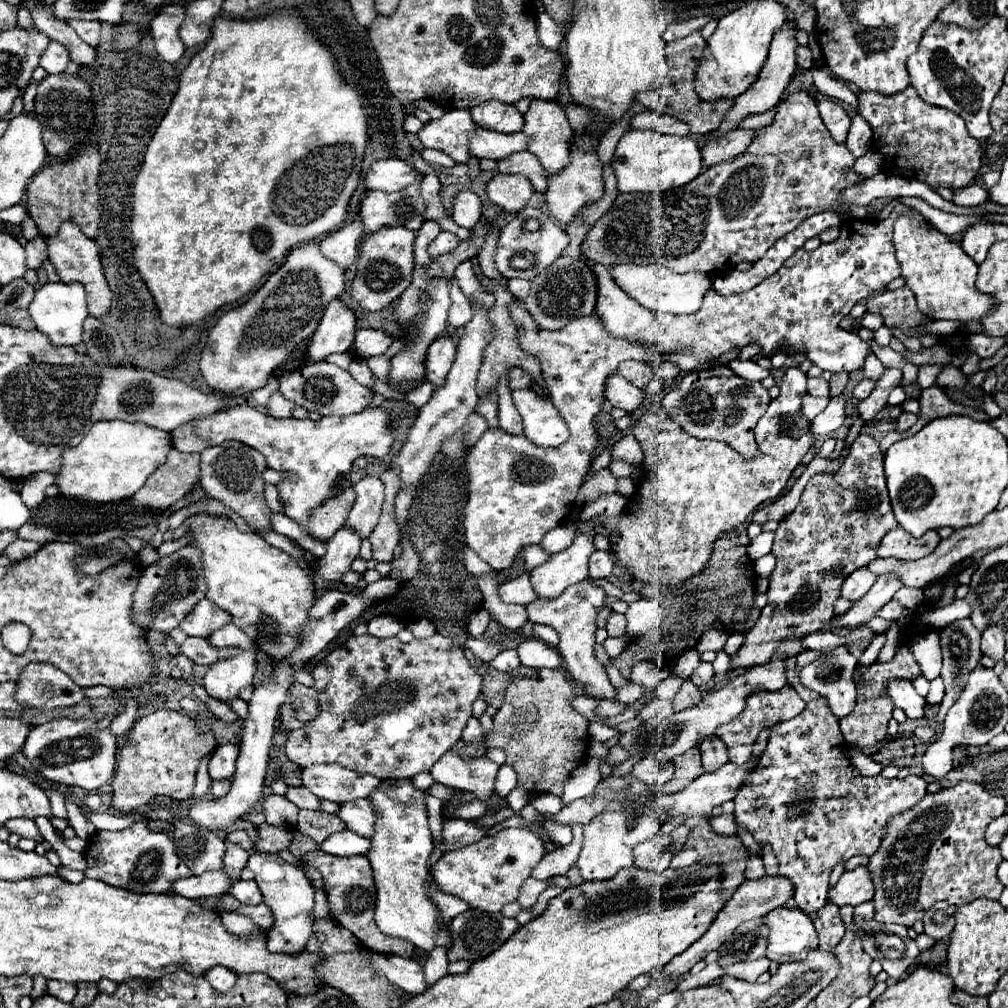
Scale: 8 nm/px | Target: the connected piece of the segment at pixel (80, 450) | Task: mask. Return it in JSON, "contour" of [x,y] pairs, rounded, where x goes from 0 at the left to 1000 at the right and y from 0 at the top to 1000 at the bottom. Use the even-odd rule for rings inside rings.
{"contour":[[[96,418],[76,443],[64,447],[61,467],[55,471],[55,481],[63,493],[80,495],[94,501],[118,499],[132,493],[142,483],[146,473],[160,459],[164,459],[168,447],[170,434],[166,428],[142,420]]]}

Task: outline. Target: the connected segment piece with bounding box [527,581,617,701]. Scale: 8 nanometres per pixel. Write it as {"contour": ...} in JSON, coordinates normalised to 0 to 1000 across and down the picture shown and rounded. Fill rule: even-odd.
{"contour":[[[576,576],[572,580],[566,580],[555,590],[553,594],[531,594],[529,598],[523,600],[523,612],[529,618],[541,618],[547,620],[557,636],[555,636],[555,648],[561,656],[561,664],[566,672],[568,678],[572,678],[572,684],[588,693],[602,693],[602,695],[612,695],[610,693],[610,682],[606,680],[600,662],[590,654],[588,650],[588,640],[590,640],[590,612],[594,604],[600,600],[600,586],[590,582],[584,576]]]}

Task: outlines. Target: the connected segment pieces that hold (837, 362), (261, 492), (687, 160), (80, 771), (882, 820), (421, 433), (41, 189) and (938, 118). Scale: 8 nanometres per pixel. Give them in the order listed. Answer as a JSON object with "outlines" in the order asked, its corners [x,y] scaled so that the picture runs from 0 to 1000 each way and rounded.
{"outlines":[[[[890,201],[886,211],[878,217],[878,219],[864,219],[864,217],[842,217],[834,223],[834,233],[828,241],[820,241],[814,243],[809,249],[799,249],[793,247],[791,251],[785,253],[783,259],[777,261],[777,265],[765,273],[763,277],[759,277],[757,281],[753,281],[749,287],[735,291],[735,293],[723,293],[717,295],[713,291],[709,291],[709,287],[705,287],[699,297],[697,297],[697,305],[695,309],[688,311],[688,313],[664,313],[664,311],[650,311],[644,309],[640,305],[636,305],[632,299],[628,299],[620,289],[616,289],[612,285],[612,281],[606,277],[604,267],[596,261],[590,259],[582,259],[584,265],[588,267],[590,275],[592,275],[592,305],[590,309],[596,313],[602,328],[610,334],[622,334],[626,338],[634,338],[634,340],[644,340],[650,344],[656,344],[660,348],[674,348],[680,352],[691,352],[693,356],[699,356],[703,352],[717,352],[727,344],[739,344],[739,342],[747,342],[753,340],[757,344],[755,352],[765,352],[767,348],[797,348],[811,364],[814,364],[816,368],[824,368],[824,370],[846,370],[856,366],[860,352],[864,350],[862,342],[852,334],[846,332],[842,328],[832,326],[832,318],[836,314],[842,313],[842,309],[846,307],[848,301],[862,297],[866,291],[874,291],[878,289],[878,283],[882,279],[886,279],[888,275],[892,275],[892,261],[888,257],[888,249],[886,249],[886,221],[894,211],[900,213],[908,213],[912,217],[916,217],[910,209]]],[[[225,438],[221,441],[207,443],[199,449],[197,481],[203,485],[207,493],[219,497],[223,503],[235,509],[251,527],[265,529],[269,527],[269,505],[263,499],[263,465],[265,457],[255,445],[237,438]]],[[[624,128],[614,138],[606,164],[610,168],[612,188],[616,191],[660,191],[682,184],[695,172],[695,148],[686,136]]],[[[53,713],[49,717],[35,719],[31,721],[21,743],[25,753],[49,775],[80,781],[84,785],[96,785],[100,779],[112,773],[114,745],[116,733],[110,729],[110,723],[96,723],[94,715],[90,713]]],[[[813,691],[797,703],[789,713],[771,717],[765,721],[759,747],[753,761],[747,765],[745,775],[737,779],[727,797],[729,813],[733,818],[741,820],[751,836],[765,836],[773,852],[773,866],[787,872],[789,894],[797,904],[809,906],[820,896],[822,868],[826,860],[840,854],[846,848],[866,848],[878,830],[878,822],[884,811],[894,805],[908,801],[918,791],[920,775],[912,769],[902,769],[898,773],[878,773],[878,771],[856,771],[844,753],[844,743],[834,731],[832,713],[824,707],[818,691]]],[[[467,301],[467,305],[469,305],[469,316],[461,322],[461,330],[457,334],[451,360],[445,368],[441,380],[438,382],[438,386],[432,386],[426,400],[416,406],[416,412],[412,414],[410,424],[406,426],[406,432],[404,432],[398,447],[388,457],[390,463],[394,463],[394,467],[398,471],[398,485],[412,483],[420,475],[420,471],[428,463],[432,451],[438,447],[439,439],[445,438],[451,432],[451,428],[461,422],[461,416],[471,408],[471,402],[475,398],[475,394],[471,390],[471,380],[473,380],[475,364],[479,358],[479,346],[483,344],[483,340],[489,332],[489,322],[483,318],[483,307],[475,307],[471,301]]],[[[88,144],[80,152],[76,152],[72,158],[51,162],[43,166],[37,174],[33,174],[27,186],[27,209],[43,235],[55,233],[59,223],[64,217],[70,217],[80,225],[80,229],[88,237],[94,237],[98,227],[98,207],[96,207],[98,164],[100,164],[98,146]]],[[[904,84],[890,94],[860,90],[852,92],[850,98],[850,112],[866,126],[866,144],[878,154],[880,170],[902,178],[914,178],[920,184],[936,184],[943,189],[951,189],[967,178],[975,148],[971,140],[959,132],[951,114],[920,104]]]]}

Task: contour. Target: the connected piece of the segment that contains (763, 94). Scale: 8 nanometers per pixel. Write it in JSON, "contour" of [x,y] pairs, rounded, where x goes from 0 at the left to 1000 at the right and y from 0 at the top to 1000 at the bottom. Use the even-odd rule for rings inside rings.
{"contour":[[[779,21],[777,27],[773,27],[769,33],[767,33],[767,41],[765,41],[765,49],[763,49],[763,55],[761,55],[761,61],[759,61],[759,66],[755,68],[755,74],[751,76],[751,82],[747,82],[747,86],[743,86],[743,90],[739,90],[739,94],[733,94],[729,98],[729,104],[723,108],[723,112],[719,114],[719,118],[715,120],[715,124],[703,134],[703,138],[713,138],[717,134],[721,134],[723,130],[729,130],[733,126],[733,122],[739,118],[739,116],[745,116],[745,114],[755,114],[759,110],[763,110],[765,106],[769,106],[773,100],[775,100],[775,94],[781,90],[783,86],[783,80],[785,76],[791,72],[791,55],[789,55],[789,49],[791,49],[791,25]]]}

